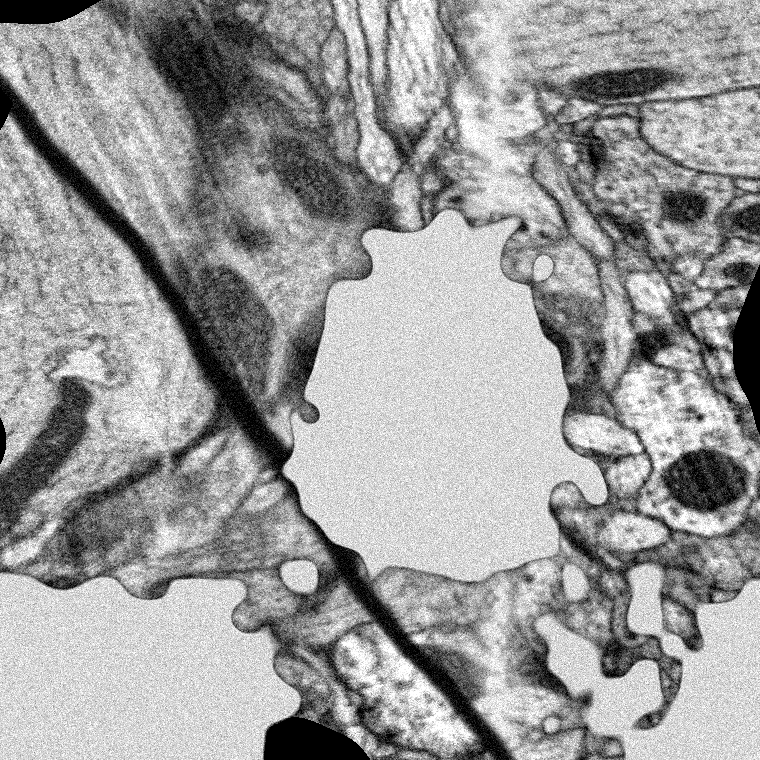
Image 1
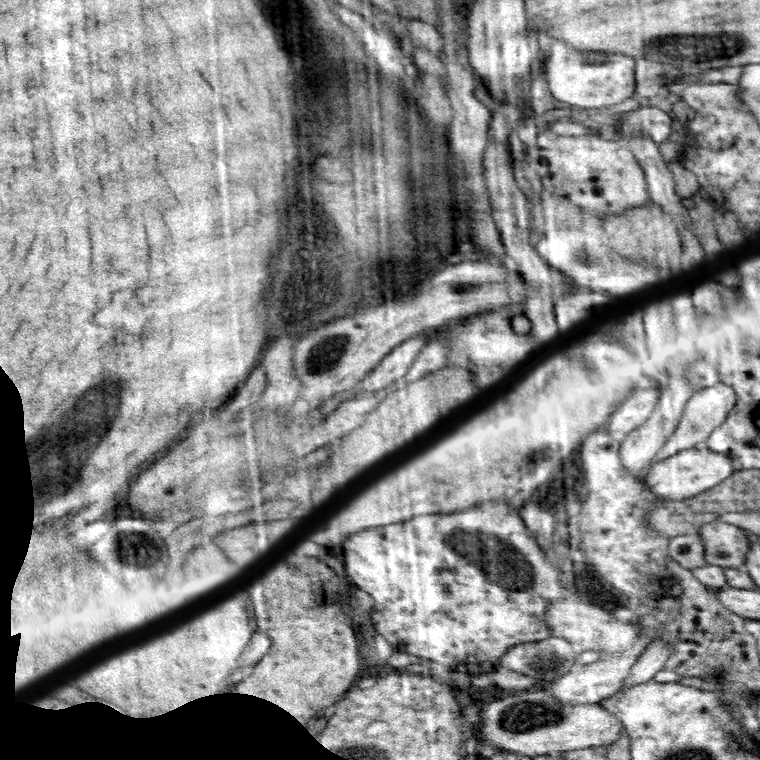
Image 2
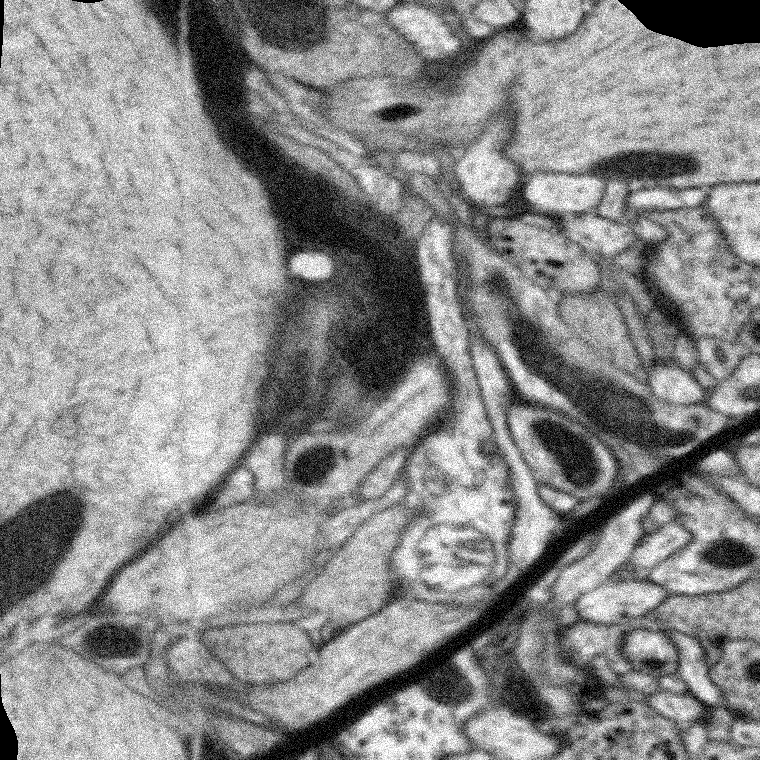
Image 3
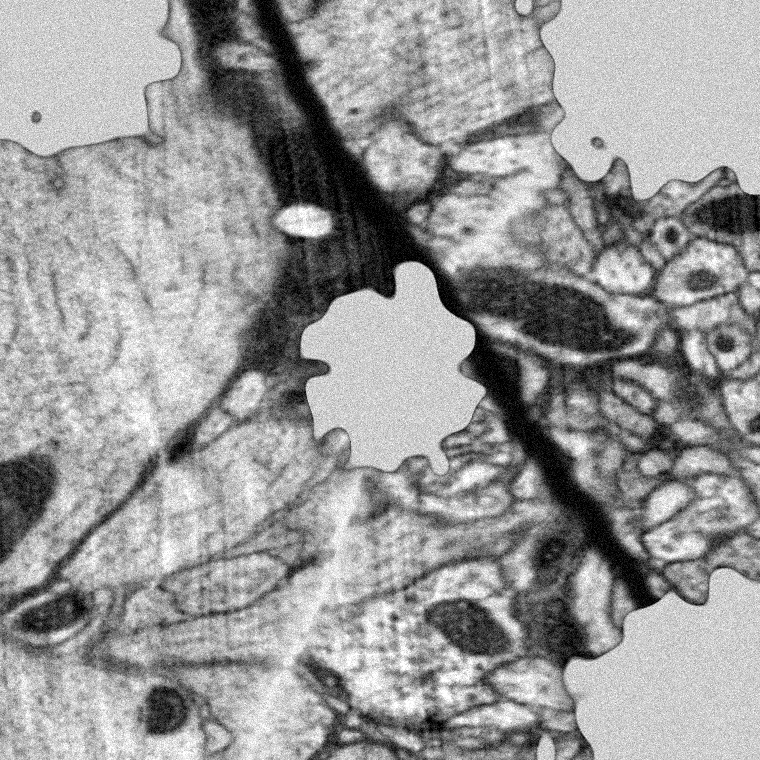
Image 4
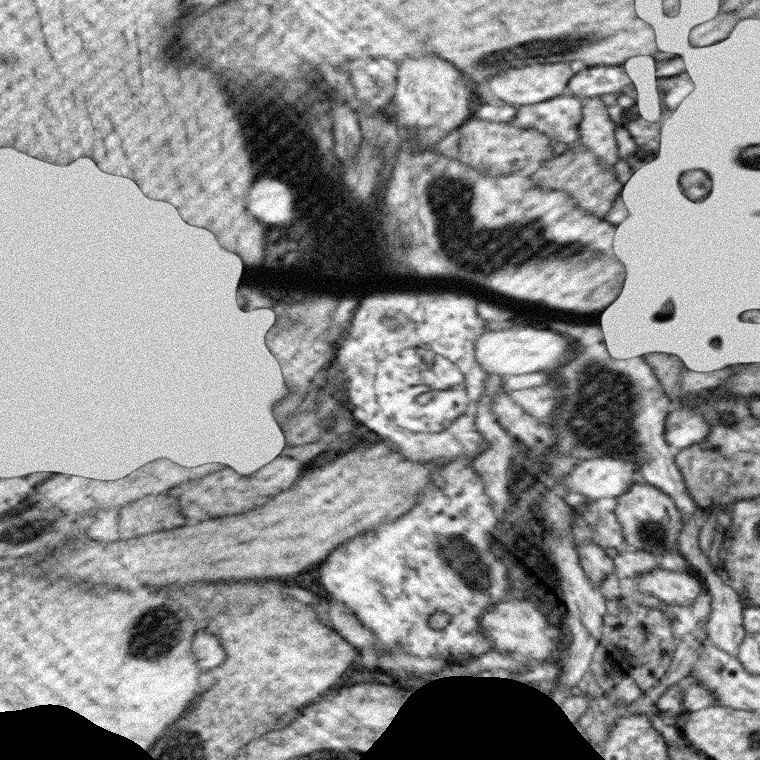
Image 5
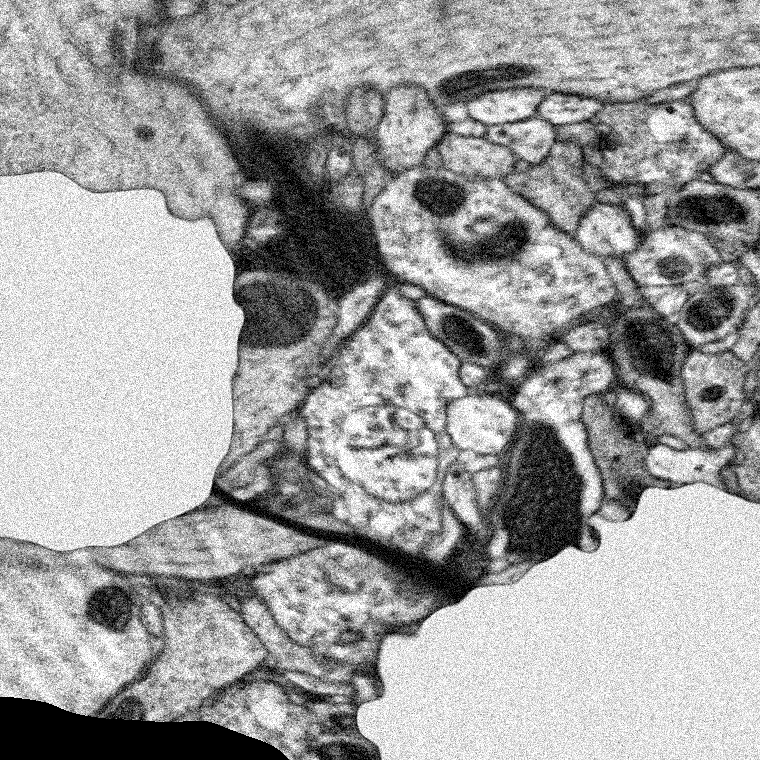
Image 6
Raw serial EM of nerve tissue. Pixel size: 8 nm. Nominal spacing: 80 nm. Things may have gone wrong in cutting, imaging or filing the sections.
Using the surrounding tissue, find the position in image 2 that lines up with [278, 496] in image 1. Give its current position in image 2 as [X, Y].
[306, 448]

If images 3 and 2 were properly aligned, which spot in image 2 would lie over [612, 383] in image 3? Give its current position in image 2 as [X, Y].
[660, 267]

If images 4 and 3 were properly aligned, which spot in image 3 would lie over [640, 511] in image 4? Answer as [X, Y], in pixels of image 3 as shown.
[655, 546]

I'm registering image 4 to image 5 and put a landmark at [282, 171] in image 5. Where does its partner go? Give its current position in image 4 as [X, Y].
[321, 201]

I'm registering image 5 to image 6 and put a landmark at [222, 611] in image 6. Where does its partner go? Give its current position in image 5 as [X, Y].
[301, 614]

